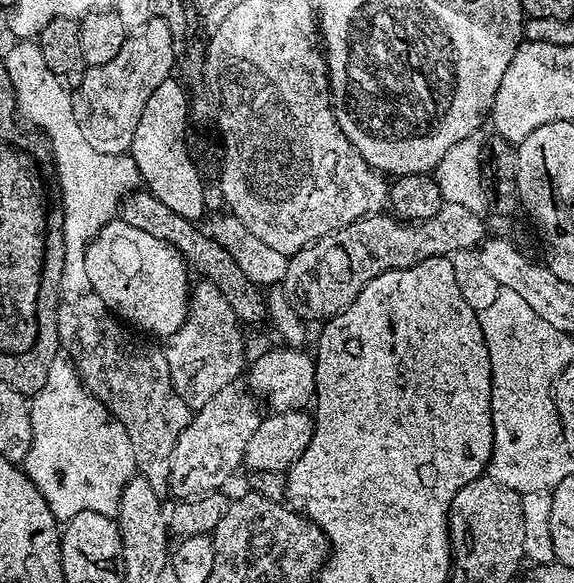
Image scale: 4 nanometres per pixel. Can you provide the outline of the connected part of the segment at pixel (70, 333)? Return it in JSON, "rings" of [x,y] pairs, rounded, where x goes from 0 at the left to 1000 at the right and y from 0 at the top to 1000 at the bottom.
{"rings":[[[148,499],[129,509],[134,509],[129,516],[113,516],[99,530],[96,573],[105,585],[105,597],[111,611],[125,621],[127,635],[150,671],[179,691],[183,702],[221,743],[240,816],[253,818],[275,842],[286,840],[293,834],[296,818],[298,774],[303,770],[310,746],[334,715],[329,696],[312,684],[294,654],[287,607],[279,597],[265,599],[246,585],[230,585],[218,573],[220,559],[199,542],[167,503]]]}

